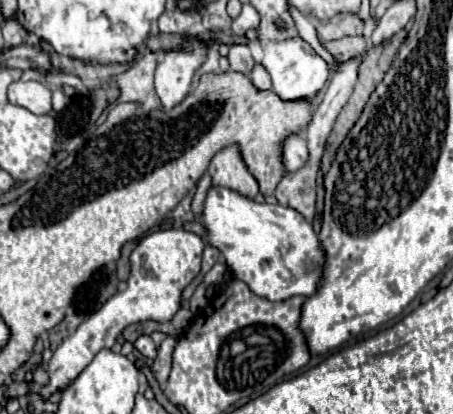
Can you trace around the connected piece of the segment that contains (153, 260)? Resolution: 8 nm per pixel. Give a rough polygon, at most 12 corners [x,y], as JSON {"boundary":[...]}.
{"boundary":[[142,236],[128,288],[54,350],[44,398],[68,386],[128,324],[172,320],[200,274],[204,240]]}

